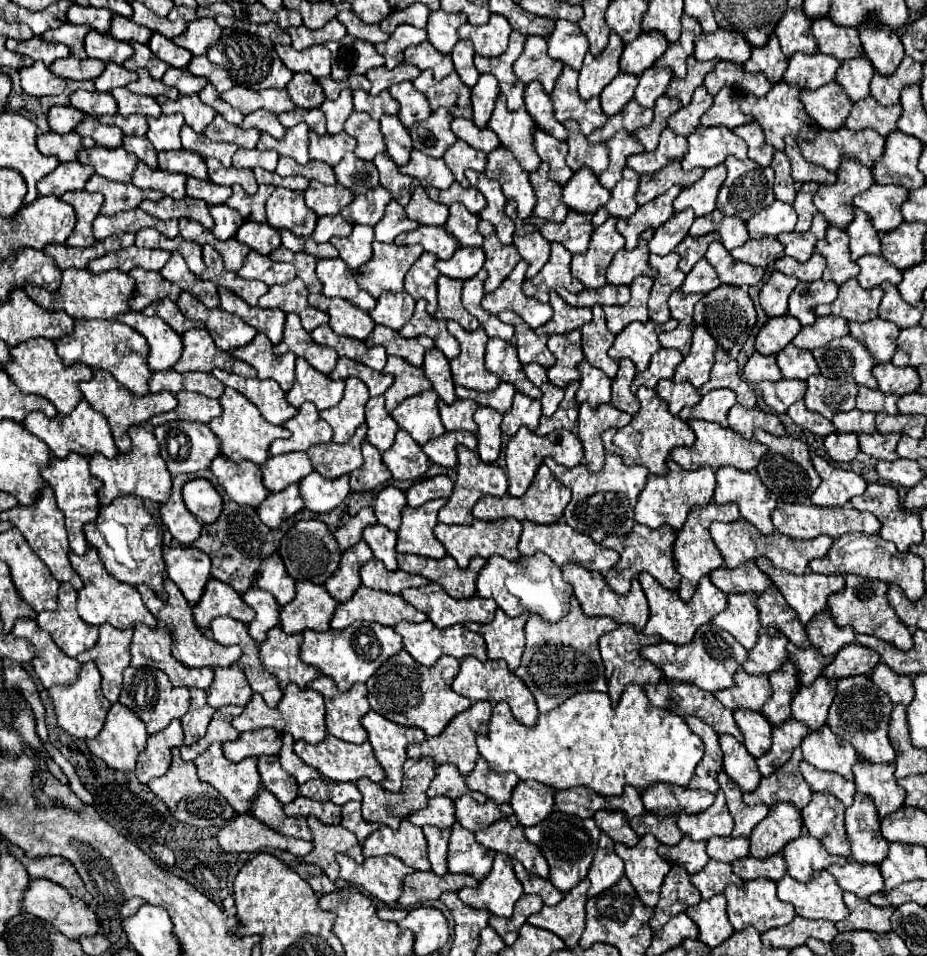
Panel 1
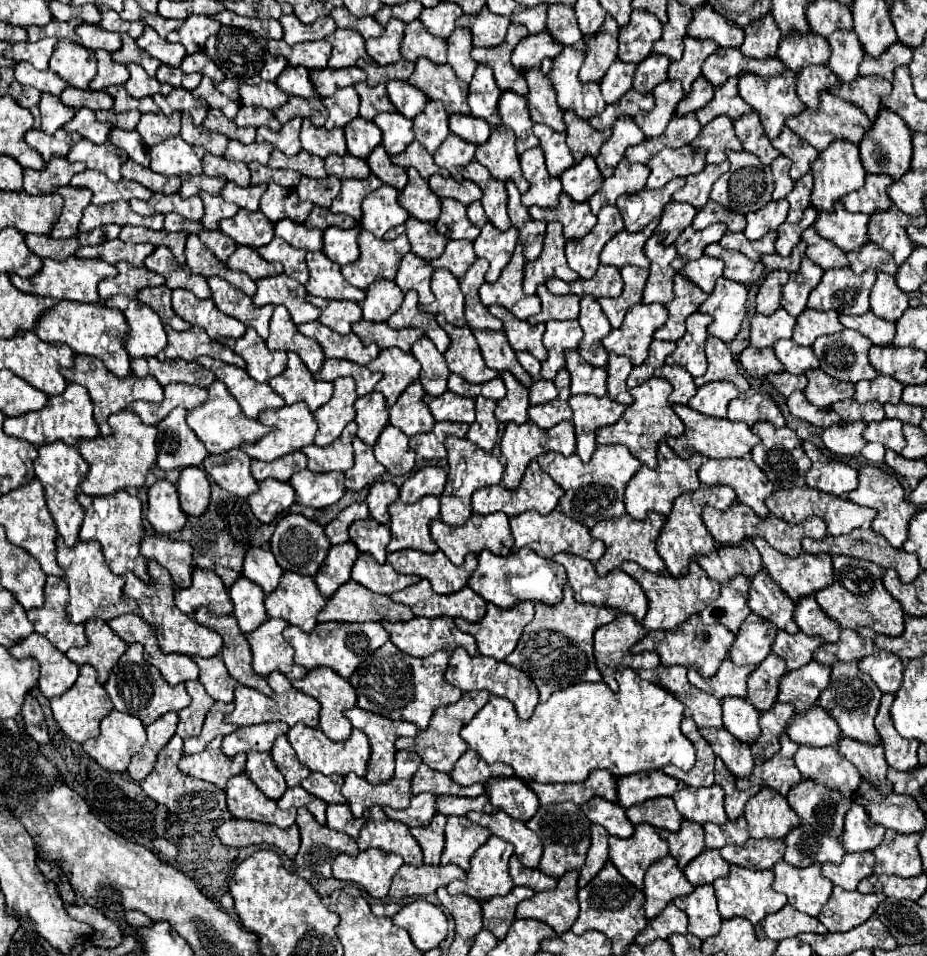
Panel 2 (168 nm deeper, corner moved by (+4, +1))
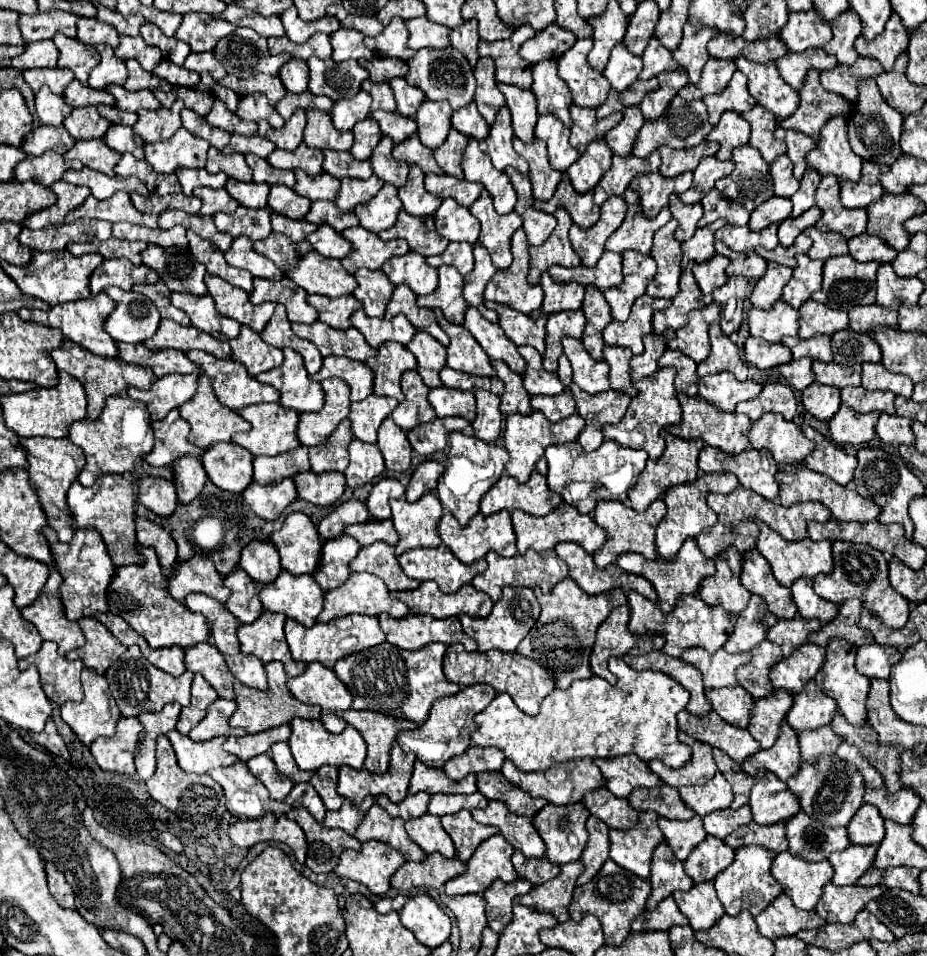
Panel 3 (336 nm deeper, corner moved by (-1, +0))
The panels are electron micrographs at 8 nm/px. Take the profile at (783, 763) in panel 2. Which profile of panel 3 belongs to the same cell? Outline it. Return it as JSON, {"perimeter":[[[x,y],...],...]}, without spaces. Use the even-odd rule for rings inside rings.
{"perimeter":[[[781,723],[779,737],[773,743],[771,749],[759,749],[751,759],[743,761],[743,771],[749,775],[755,775],[759,769],[775,773],[781,781],[787,781],[791,775],[799,771],[801,755],[799,755],[799,743],[797,733],[787,727],[787,723]]]}

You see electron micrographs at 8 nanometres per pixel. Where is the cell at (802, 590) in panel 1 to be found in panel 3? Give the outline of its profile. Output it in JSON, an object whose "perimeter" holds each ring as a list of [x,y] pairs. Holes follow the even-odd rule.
{"perimeter":[[[757,519],[759,525],[759,537],[757,537],[757,549],[759,553],[769,561],[775,577],[785,587],[791,587],[791,583],[799,577],[815,577],[819,573],[831,573],[833,569],[833,557],[831,557],[831,543],[829,541],[811,541],[809,537],[803,541],[785,541],[777,531],[767,527],[763,521]]]}

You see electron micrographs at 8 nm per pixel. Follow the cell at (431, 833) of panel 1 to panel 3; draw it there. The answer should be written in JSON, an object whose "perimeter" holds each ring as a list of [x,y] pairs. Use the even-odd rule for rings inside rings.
{"perimeter":[[[425,813],[417,819],[409,819],[405,821],[405,831],[425,853],[455,857],[455,845],[451,843],[451,837],[443,831],[439,817]]]}

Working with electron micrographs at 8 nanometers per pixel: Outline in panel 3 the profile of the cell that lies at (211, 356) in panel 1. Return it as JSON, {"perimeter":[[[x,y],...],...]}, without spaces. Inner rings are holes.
{"perimeter":[[[163,319],[155,335],[151,339],[145,339],[143,345],[155,351],[157,349],[179,349],[179,351],[201,349],[219,359],[227,359],[231,355],[231,347],[227,341],[217,341],[209,333],[203,333],[195,327],[183,327],[179,323],[173,323],[171,319]]]}

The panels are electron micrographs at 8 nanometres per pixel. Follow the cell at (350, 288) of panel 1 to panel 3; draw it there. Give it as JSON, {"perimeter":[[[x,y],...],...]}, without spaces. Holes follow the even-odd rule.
{"perimeter":[[[317,251],[303,255],[303,259],[285,271],[299,287],[307,293],[317,293],[325,297],[341,297],[351,295],[357,287],[357,281],[351,273],[347,273],[339,259],[327,259]]]}

